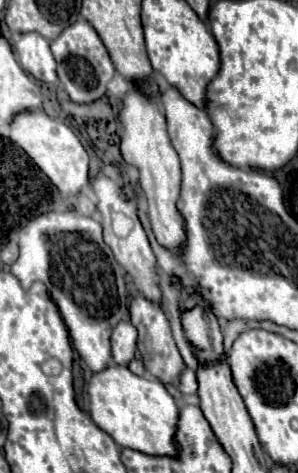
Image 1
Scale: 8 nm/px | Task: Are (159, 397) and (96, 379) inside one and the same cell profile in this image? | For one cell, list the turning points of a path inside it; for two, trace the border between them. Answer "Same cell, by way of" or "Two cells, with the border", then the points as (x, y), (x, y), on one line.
Same cell, by way of (155, 387), (121, 378)

